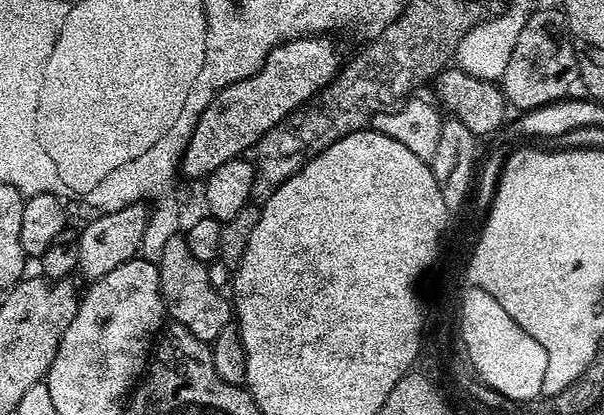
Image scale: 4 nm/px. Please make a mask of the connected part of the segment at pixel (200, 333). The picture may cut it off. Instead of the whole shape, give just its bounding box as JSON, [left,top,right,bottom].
[156,235,231,343]

